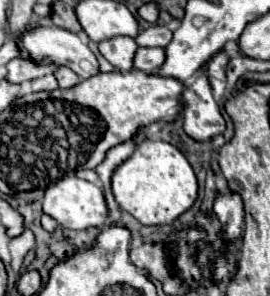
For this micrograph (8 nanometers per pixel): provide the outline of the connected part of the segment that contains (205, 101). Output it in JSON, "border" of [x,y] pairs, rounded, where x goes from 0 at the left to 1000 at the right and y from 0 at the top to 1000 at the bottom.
{"border":[[[756,233],[726,274],[674,314],[681,328],[681,443],[726,476],[770,476],[830,443],[830,395],[785,328],[785,294]]]}

